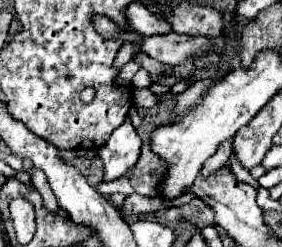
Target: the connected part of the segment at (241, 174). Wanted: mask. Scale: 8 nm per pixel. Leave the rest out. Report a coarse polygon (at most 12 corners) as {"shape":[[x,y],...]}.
{"shape":[[233,152],[228,162],[238,181],[250,184],[255,190],[260,187],[242,167]]}

